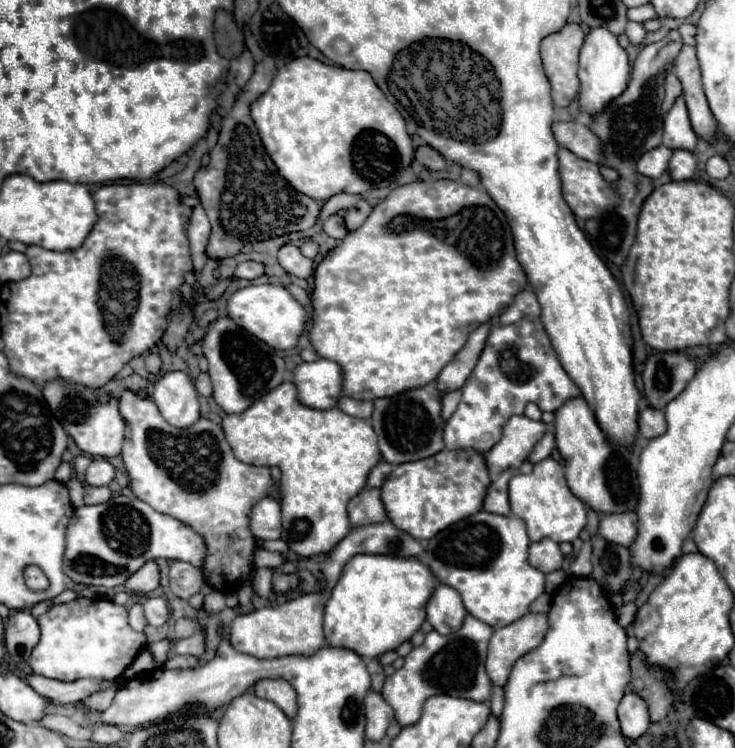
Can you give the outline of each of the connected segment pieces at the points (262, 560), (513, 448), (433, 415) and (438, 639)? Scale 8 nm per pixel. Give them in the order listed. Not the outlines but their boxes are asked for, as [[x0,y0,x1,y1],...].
[[255,552,285,568],[485,416,547,474],[371,382,443,464],[381,614,493,728]]

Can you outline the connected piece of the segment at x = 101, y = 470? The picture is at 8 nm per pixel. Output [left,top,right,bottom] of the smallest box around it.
[85,458,115,486]

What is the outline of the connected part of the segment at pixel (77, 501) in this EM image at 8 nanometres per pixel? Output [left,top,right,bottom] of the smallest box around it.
[67,478,83,506]

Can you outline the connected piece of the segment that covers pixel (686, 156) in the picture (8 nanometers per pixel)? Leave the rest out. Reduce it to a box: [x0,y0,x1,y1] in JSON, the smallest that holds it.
[669,148,695,180]

